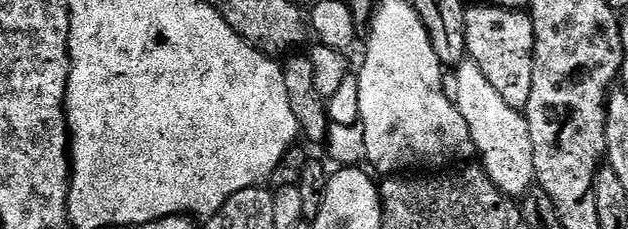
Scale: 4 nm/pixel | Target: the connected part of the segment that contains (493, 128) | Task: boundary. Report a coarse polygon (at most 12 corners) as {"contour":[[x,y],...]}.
{"contour":[[473,60],[454,100],[481,166],[513,199],[536,181],[525,114]]}

